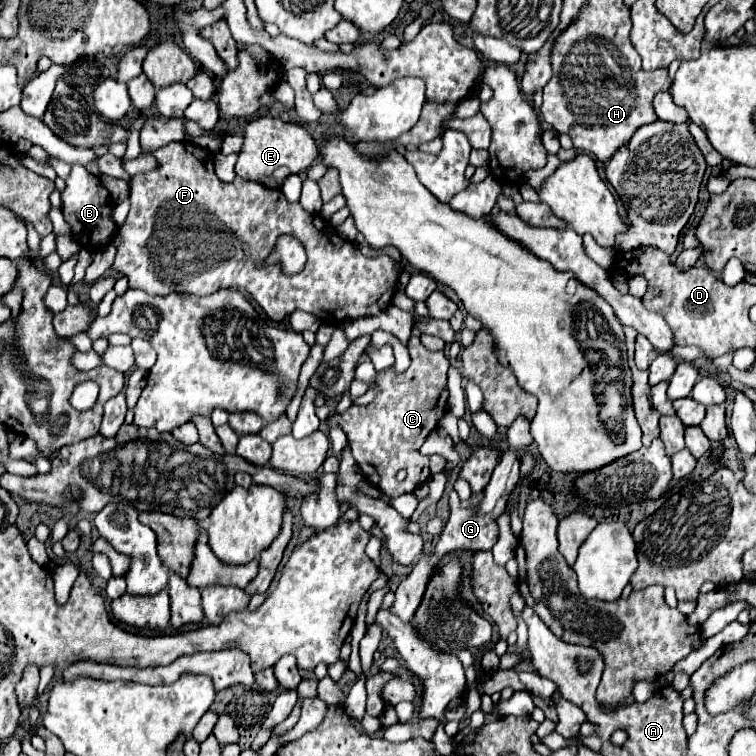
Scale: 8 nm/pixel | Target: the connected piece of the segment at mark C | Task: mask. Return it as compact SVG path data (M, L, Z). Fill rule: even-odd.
M414 335L408 339L408 351L412 361L404 373L396 373L394 367L376 373L374 389L378 389L378 393L368 405L350 407L348 411L334 413L328 419L328 427L338 425L346 433L352 457L356 459L364 479L388 497L412 493L414 487L430 479L428 457L420 455L420 447L426 437L438 427L440 417L446 413L448 401L446 371L450 363L444 351L424 349L424 345L420 345L420 339ZM400 469L408 473L404 483L396 481L396 473Z

